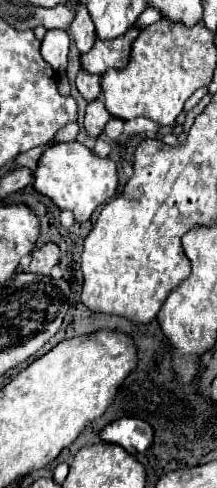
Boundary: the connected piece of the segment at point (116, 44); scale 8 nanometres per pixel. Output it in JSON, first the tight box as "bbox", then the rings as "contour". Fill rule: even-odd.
{"bbox":[80,28,138,76],"contour":[[[130,28],[124,36],[116,40],[100,40],[94,42],[92,50],[80,56],[80,66],[88,74],[102,76],[108,68],[122,70],[128,64],[128,54],[134,38],[138,36],[136,28]]]}

